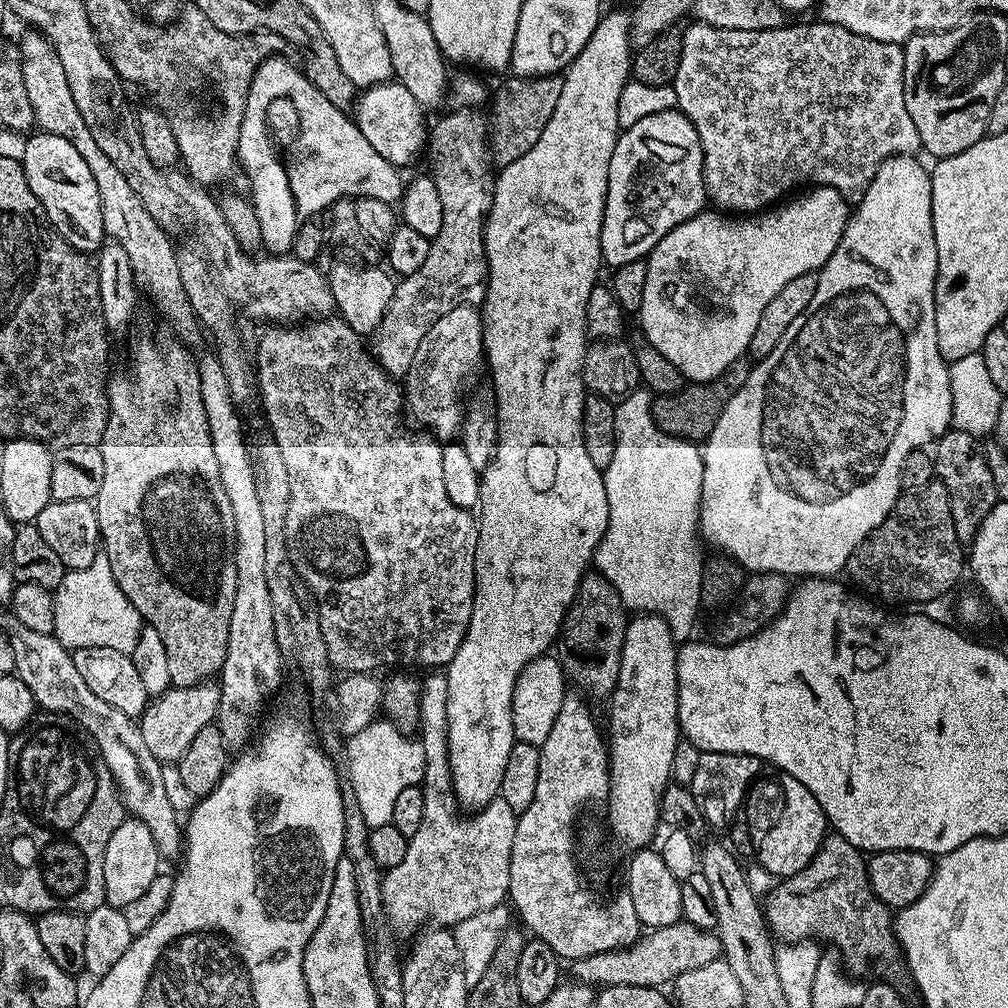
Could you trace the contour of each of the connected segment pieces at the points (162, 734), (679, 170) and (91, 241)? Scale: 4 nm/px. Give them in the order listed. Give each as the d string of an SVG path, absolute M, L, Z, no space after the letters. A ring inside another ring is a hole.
M205 682L186 686L185 688L169 688L155 697L138 718L142 742L146 742L146 750L154 754L161 762L178 762L182 754L186 754L186 746L198 735L202 726L213 723L220 710L220 686L216 682Z
M673 110L662 114L650 114L642 122L623 129L616 137L614 154L610 158L610 178L604 203L604 221L600 235L600 255L605 265L621 268L626 262L643 260L674 226L682 226L690 218L705 211L709 203L708 191L704 185L704 155L698 138L698 130L683 112Z
M37 131L25 140L28 141L24 144L22 163L26 182L30 182L34 198L42 202L46 218L64 237L64 241L79 252L99 252L106 237L102 222L102 202L98 198L98 186L94 183L94 174L90 174L90 166L86 166L82 154L74 150L70 141L58 138L58 134Z

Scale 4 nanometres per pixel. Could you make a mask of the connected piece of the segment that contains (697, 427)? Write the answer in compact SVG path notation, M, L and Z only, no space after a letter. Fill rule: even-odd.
M741 358L712 380L689 383L672 396L656 396L652 402L654 422L661 432L680 440L707 441L714 426L718 426L718 418L722 418L722 410L726 410L726 402L730 402L730 398L734 398L734 394L738 394L738 390L746 386L746 378L750 378L752 370L753 365L747 359Z

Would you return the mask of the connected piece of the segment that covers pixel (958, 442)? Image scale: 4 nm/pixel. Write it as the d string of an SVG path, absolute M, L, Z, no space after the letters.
M952 428L939 437L934 448L934 459L939 483L946 486L950 498L950 514L954 514L954 534L958 534L961 544L971 545L982 522L998 503L998 483L996 484L996 476L992 473L993 465L988 459L985 445L977 437Z

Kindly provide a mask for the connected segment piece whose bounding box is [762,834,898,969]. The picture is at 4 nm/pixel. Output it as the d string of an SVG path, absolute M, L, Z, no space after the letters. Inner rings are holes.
M825 836L806 870L783 877L767 893L762 907L777 941L815 938L825 945L828 943L843 957L849 969L864 968L871 960L892 960L895 956L897 959L893 909L887 908L870 886L865 853L841 836Z

